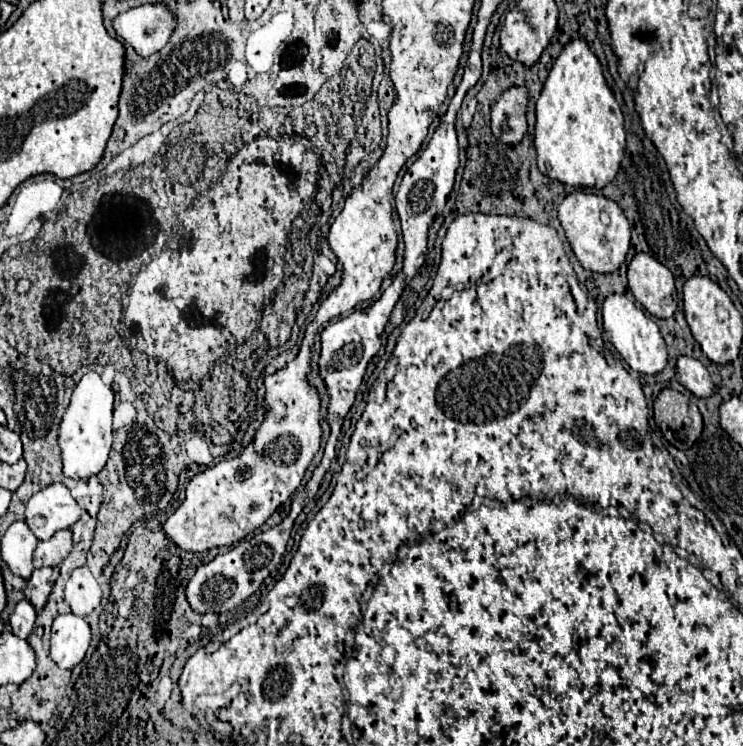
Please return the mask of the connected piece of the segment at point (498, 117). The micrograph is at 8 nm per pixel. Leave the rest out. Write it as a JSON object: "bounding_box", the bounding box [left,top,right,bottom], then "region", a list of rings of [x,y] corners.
{"bounding_box":[490,86,528,144],"region":[[[510,86],[500,94],[496,104],[492,106],[490,128],[492,134],[504,144],[520,144],[526,136],[526,110],[528,110],[528,88],[526,86]]]}

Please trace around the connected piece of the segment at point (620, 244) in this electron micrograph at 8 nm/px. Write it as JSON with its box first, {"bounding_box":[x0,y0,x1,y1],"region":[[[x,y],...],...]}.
{"bounding_box":[558,192,630,274],"region":[[[572,192],[558,206],[558,220],[584,270],[610,274],[624,264],[630,250],[630,224],[618,204],[606,200],[604,196]]]}

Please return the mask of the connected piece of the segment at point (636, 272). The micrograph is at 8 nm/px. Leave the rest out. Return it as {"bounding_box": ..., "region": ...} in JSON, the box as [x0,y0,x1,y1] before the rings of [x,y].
{"bounding_box":[628,254,678,318],"region":[[[636,254],[628,266],[628,288],[634,298],[656,318],[672,318],[678,292],[672,272],[650,254]]]}

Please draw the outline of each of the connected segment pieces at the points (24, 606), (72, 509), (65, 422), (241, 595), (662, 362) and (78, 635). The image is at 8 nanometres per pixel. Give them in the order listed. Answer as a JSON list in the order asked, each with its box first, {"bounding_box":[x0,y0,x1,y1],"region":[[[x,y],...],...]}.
[{"bounding_box":[10,600,36,638],"region":[[[20,600],[10,616],[10,626],[12,626],[12,632],[18,636],[18,638],[28,638],[28,634],[32,632],[34,628],[34,622],[36,622],[36,612],[34,612],[34,606],[30,604],[30,600]]]},{"bounding_box":[26,484,80,540],"region":[[[50,484],[26,504],[26,524],[38,540],[48,540],[54,532],[74,526],[78,518],[80,508],[64,484]]]},{"bounding_box":[58,372,114,480],"region":[[[96,372],[84,374],[82,380],[76,384],[70,398],[70,406],[66,408],[66,414],[60,422],[58,434],[64,476],[72,480],[88,480],[106,466],[108,452],[112,446],[112,404],[114,392],[100,380]]]},{"bounding_box":[186,502,306,614],"region":[[[292,502],[290,514],[278,526],[258,532],[250,540],[240,542],[230,552],[220,554],[212,562],[200,566],[196,570],[196,574],[190,578],[188,588],[186,588],[186,598],[188,598],[190,606],[200,614],[226,612],[226,610],[232,610],[238,604],[242,604],[248,596],[252,596],[260,588],[264,578],[278,566],[278,562],[286,550],[286,544],[290,540],[290,532],[296,522],[296,516],[302,512],[304,504],[306,502]]]},{"bounding_box":[602,294,668,374],"region":[[[612,294],[604,300],[602,306],[602,320],[604,330],[610,336],[612,346],[618,350],[618,354],[628,362],[628,366],[634,372],[640,374],[660,374],[668,364],[668,350],[666,342],[652,318],[648,318],[638,306],[634,306],[632,300],[628,300],[624,294]]]},{"bounding_box":[50,614,90,668],"region":[[[74,614],[58,616],[52,624],[50,656],[60,668],[74,668],[90,646],[90,626]]]}]

